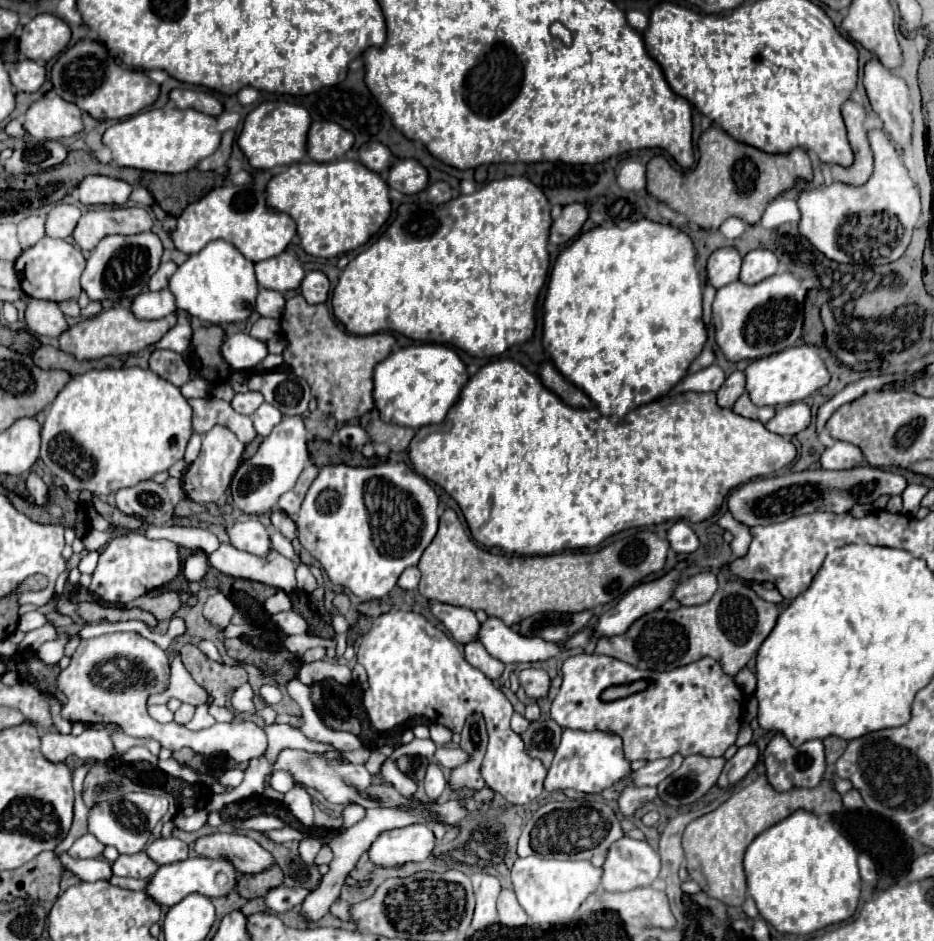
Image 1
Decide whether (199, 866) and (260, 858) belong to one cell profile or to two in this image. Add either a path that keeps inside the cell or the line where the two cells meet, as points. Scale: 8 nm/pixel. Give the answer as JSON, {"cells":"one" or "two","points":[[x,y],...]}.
{"cells":"two","points":[[197,855],[207,857],[210,859],[227,859],[234,866],[234,869],[237,871],[237,874]]}

